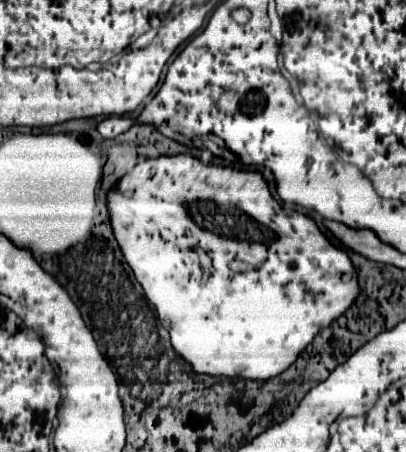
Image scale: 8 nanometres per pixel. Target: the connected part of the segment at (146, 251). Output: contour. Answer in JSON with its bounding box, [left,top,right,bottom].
[109,154,359,380]

